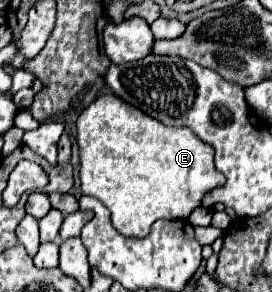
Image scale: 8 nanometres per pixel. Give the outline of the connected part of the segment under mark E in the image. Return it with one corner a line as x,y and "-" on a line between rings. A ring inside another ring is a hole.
99,95
77,119
77,143
81,157
81,191
97,197
111,211
113,227
127,237
145,237
159,219
187,219
203,197
223,185
223,175
213,165
213,149
187,127
167,127
147,117
137,107
125,105
117,95

